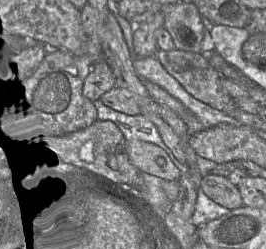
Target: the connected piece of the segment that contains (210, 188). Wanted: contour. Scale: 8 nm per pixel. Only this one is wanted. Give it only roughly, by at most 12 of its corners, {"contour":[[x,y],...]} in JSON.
{"contour":[[210,173],[201,189],[229,210],[243,206],[238,186]]}

